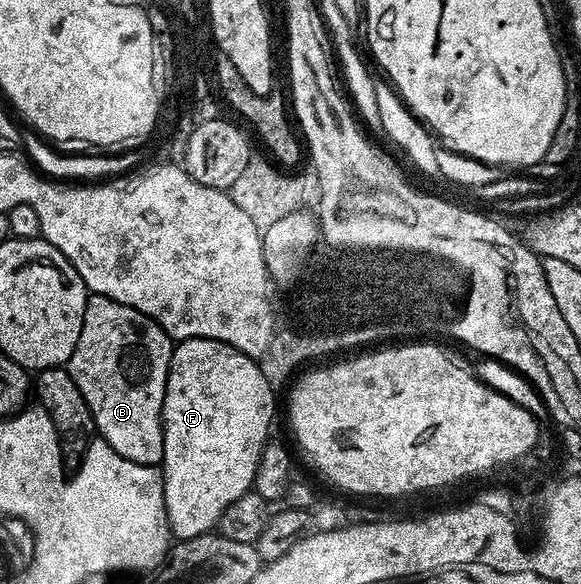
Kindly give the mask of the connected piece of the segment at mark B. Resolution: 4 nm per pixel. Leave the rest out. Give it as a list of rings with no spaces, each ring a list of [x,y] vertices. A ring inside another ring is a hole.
[[[89,294],[84,310],[82,333],[78,345],[66,364],[74,385],[86,397],[86,405],[96,421],[99,438],[104,439],[114,453],[134,461],[138,465],[155,467],[164,461],[164,394],[168,370],[172,360],[173,340],[150,317],[138,313],[130,305],[115,303],[105,295]]]

